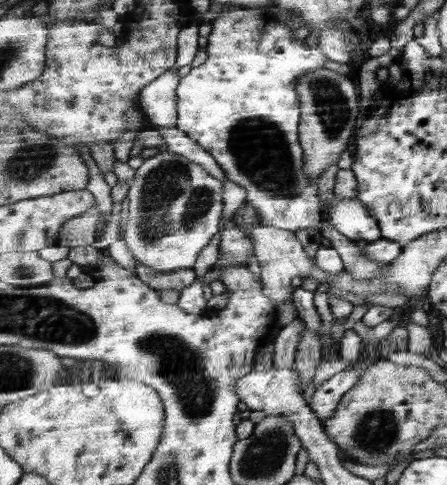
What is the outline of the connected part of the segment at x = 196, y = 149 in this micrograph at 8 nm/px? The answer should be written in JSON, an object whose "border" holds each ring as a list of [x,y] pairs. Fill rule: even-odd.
{"border":[[[160,128],[157,129],[165,141],[167,150],[172,153],[187,157],[190,161],[201,165],[212,177],[227,180],[227,174],[223,167],[214,159],[212,153],[208,153],[195,139],[192,139],[180,128]]]}

